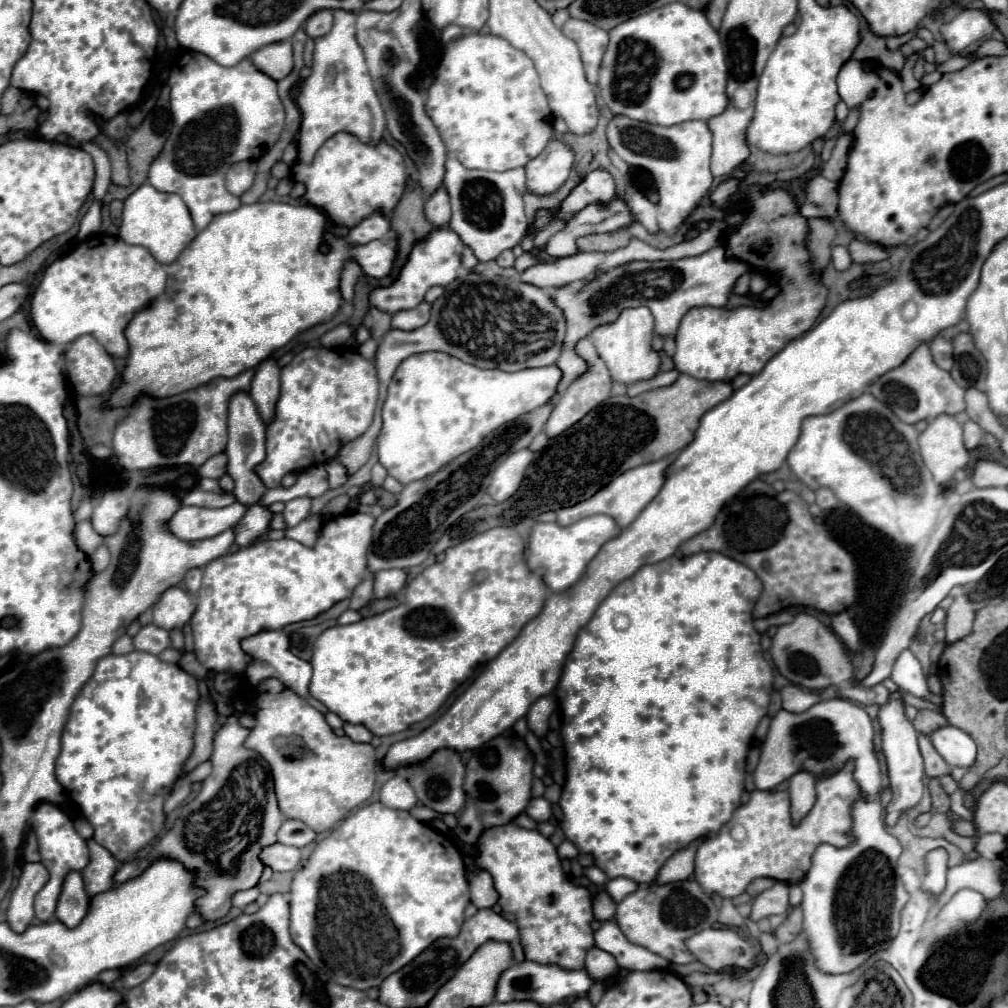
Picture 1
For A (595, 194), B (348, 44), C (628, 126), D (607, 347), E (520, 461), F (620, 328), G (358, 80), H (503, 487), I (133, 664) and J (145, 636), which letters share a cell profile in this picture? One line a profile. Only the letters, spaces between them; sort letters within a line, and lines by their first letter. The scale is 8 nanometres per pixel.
A
B G
C
D F
E H
I
J

